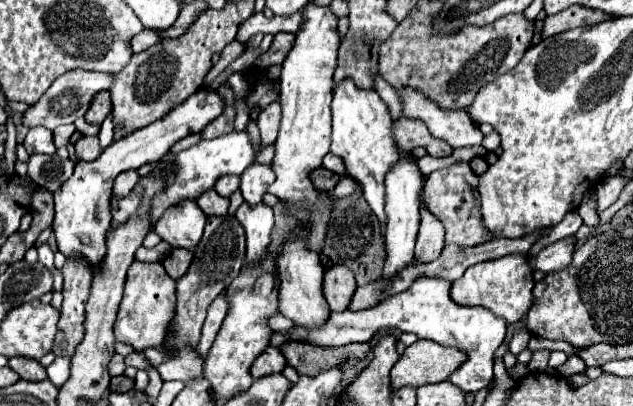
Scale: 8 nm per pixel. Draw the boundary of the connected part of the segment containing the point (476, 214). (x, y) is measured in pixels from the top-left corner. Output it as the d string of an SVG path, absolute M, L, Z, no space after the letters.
M454 162L448 168L436 170L426 176L422 200L430 214L434 214L446 228L446 244L456 246L478 246L494 234L482 224L482 212L478 204L478 176L472 172L468 162Z

